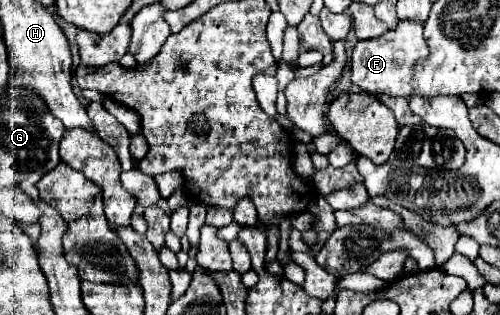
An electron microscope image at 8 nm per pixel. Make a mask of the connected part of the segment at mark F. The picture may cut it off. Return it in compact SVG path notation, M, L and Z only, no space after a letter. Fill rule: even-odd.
M400 21L394 31L388 31L380 39L358 41L350 59L352 83L372 95L386 93L386 95L410 97L410 75L414 73L414 63L428 55L422 31L424 31L422 23Z

